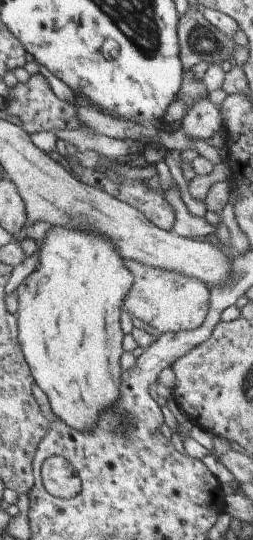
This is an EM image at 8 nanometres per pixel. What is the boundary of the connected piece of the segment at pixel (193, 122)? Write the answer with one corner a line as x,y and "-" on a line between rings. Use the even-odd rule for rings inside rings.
207,98
193,105
193,112
188,112
180,121
179,129
186,140
204,140
217,133
222,127
222,119
218,108
209,106

